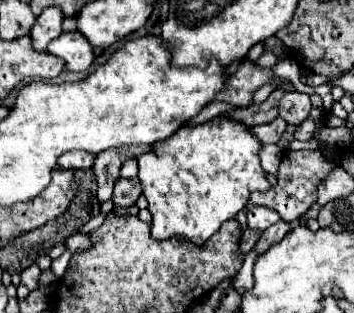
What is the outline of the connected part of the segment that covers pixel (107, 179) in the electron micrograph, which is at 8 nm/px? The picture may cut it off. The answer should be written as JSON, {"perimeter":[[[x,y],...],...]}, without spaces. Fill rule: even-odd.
{"perimeter":[[[121,146],[121,148],[109,148],[101,154],[97,154],[95,164],[93,164],[93,172],[97,176],[97,200],[99,204],[111,200],[113,194],[113,184],[119,178],[119,170],[125,158],[137,158],[139,154],[147,152],[151,146]]]}

